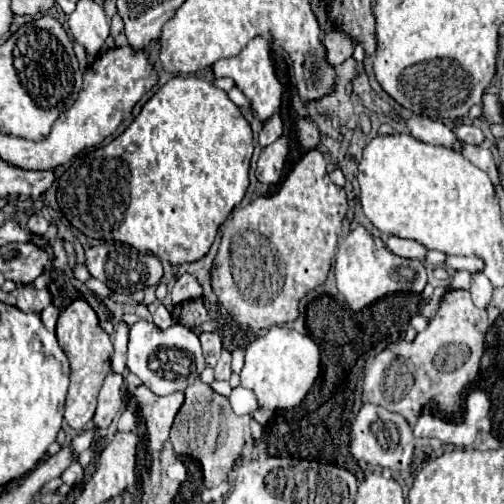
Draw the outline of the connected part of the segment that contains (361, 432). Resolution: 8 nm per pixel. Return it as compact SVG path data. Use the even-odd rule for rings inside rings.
M363 402L363 408L359 410L353 426L351 426L351 454L353 458L359 462L367 462L371 466L381 466L381 468L389 468L393 472L399 470L407 470L411 466L411 458L413 458L413 432L411 426L407 424L407 420L399 414L393 414L381 406L375 404L367 404Z

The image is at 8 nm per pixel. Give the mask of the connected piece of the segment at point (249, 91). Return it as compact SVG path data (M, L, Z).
M253 38L245 50L233 58L223 58L217 60L211 66L215 78L233 78L235 86L247 96L247 100L251 102L251 112L259 122L269 120L279 110L281 104L281 94L283 94L283 86L279 84L277 76L275 76L275 68L273 68L273 60L271 60L271 48L263 38Z

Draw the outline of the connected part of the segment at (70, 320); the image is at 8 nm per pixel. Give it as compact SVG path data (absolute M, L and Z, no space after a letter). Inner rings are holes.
M75 300L61 312L56 324L56 337L59 346L63 348L63 352L71 362L71 384L69 384L69 394L65 404L65 422L73 430L81 432L91 424L97 408L97 394L101 390L103 380L111 372L111 354L113 354L111 338L99 326L97 314L85 300Z

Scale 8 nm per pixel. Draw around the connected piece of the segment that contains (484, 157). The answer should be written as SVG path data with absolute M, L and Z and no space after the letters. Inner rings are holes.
M459 142L459 146L461 146L459 152L461 152L467 160L471 160L475 166L479 166L481 170L485 170L495 186L501 182L499 172L497 172L497 166L495 166L495 160L493 160L493 156L491 156L491 150L485 150L485 148L481 148L481 146L473 146L473 144L467 144L467 142Z

